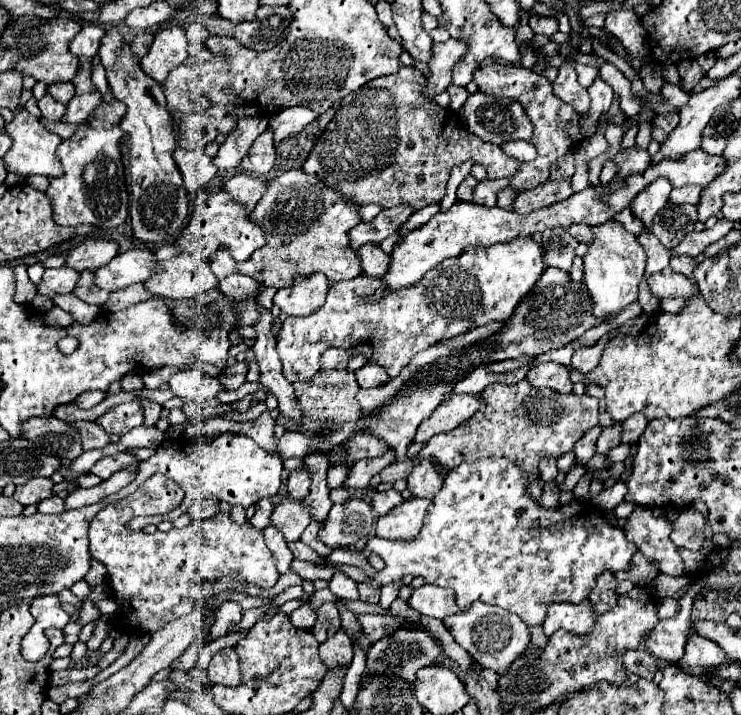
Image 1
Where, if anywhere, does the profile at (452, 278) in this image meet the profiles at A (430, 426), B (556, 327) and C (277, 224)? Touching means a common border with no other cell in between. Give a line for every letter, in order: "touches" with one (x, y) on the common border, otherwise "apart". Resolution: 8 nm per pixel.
A: apart
B: touches (525, 295)
C: touches (345, 279)

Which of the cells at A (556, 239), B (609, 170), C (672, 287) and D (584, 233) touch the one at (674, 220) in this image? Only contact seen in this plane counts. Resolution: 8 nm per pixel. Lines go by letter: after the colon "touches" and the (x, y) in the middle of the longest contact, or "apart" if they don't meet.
A: apart
B: apart
C: apart
D: apart

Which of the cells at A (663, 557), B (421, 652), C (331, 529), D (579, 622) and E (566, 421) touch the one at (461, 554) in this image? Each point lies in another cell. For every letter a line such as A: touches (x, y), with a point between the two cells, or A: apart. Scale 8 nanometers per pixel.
A: touches (629, 539)
B: apart
C: touches (343, 545)
D: touches (560, 602)
E: touches (491, 455)

